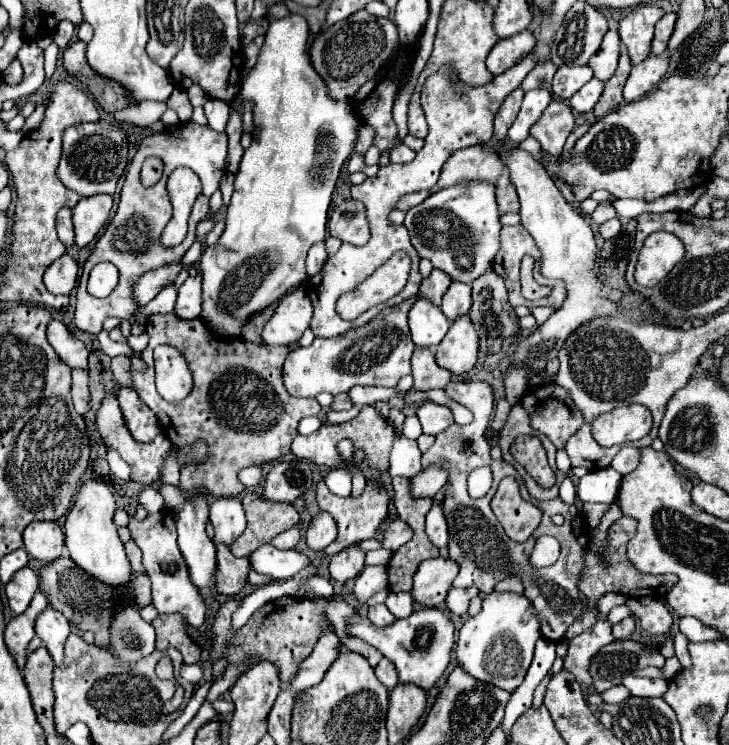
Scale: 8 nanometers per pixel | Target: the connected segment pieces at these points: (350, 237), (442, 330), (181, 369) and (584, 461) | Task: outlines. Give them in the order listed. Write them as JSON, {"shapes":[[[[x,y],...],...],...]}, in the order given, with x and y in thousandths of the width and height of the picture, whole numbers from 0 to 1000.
{"shapes":[[[[477,267],[477,270],[466,272],[453,289],[450,310],[455,318],[464,318],[488,332],[505,326],[508,305],[505,305],[505,291],[502,291],[499,275],[488,267]]],[[[573,399],[573,404],[565,409],[560,420],[560,431],[565,444],[565,458],[571,466],[595,468],[609,455],[617,439],[617,431],[604,417],[604,412],[595,407],[587,407],[582,399]]],[[[222,463],[222,471],[211,471],[211,474],[214,474],[211,477],[214,522],[222,530],[222,536],[233,541],[255,536],[263,525],[263,503],[247,471]]],[[[801,570],[787,587],[782,587],[776,597],[776,608],[785,619],[785,627],[804,627],[807,632],[837,627],[837,619],[848,608],[848,597],[826,600],[812,589],[809,573]]]]}

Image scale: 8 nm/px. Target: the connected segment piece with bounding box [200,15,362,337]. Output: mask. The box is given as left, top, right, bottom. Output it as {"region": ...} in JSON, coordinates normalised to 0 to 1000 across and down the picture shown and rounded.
{"region":[[[398,20],[370,28],[365,55],[354,74],[354,85],[329,119],[329,128],[348,138],[348,179],[346,183],[332,180],[329,188],[337,203],[321,240],[321,259],[310,286],[310,307],[294,332],[283,332],[274,348],[274,426],[280,428],[285,442],[291,442],[302,452],[329,452],[332,439],[348,420],[357,420],[359,415],[384,404],[401,385],[414,383],[422,369],[436,366],[447,350],[447,332],[442,321],[447,318],[453,264],[469,219],[483,208],[483,192],[488,189],[488,179],[497,162],[483,149],[483,141],[477,136],[461,136],[447,125],[444,109],[425,87],[420,63],[422,44],[425,39],[414,20]]]}

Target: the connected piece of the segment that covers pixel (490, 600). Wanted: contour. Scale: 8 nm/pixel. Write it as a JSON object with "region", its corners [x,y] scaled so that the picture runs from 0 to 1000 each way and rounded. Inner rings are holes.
{"region":[[[675,793],[664,801],[661,820],[634,839],[626,863],[626,885],[628,893],[636,895],[636,901],[650,911],[705,930],[719,914],[719,906],[730,890],[733,866],[741,855],[735,820],[719,799]]]}

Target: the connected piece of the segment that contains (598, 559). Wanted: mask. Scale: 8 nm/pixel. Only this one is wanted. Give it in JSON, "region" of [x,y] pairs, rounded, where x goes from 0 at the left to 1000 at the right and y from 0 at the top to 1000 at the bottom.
{"region":[[[853,694],[845,702],[840,702],[840,707],[834,710],[834,729],[829,734],[826,742],[812,742],[804,740],[801,745],[801,772],[796,772],[796,793],[804,799],[807,819],[798,831],[790,832],[778,846],[775,856],[778,860],[786,858],[790,852],[809,846],[819,834],[816,813],[820,801],[826,801],[834,793],[848,793],[864,804],[881,804],[881,801],[892,801],[892,804],[908,804],[925,785],[927,785],[927,772],[892,772],[892,769],[878,769],[872,766],[872,761],[867,761],[867,756],[861,756],[861,745],[859,745],[859,732],[861,723],[867,723],[867,718],[872,715],[872,699],[867,694]]]}

